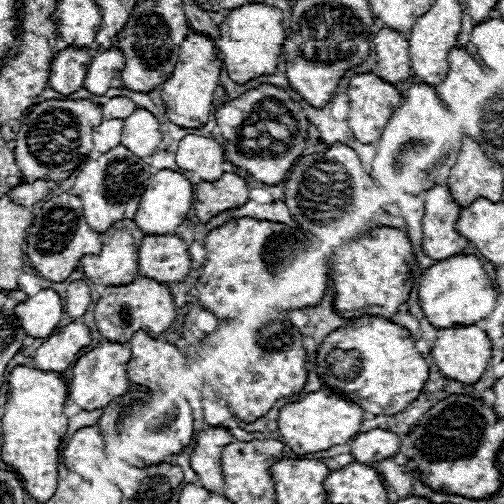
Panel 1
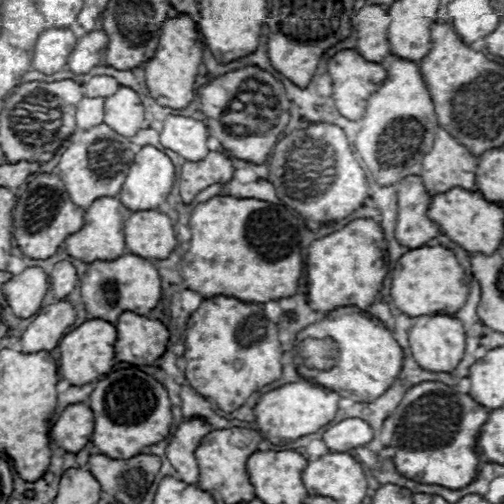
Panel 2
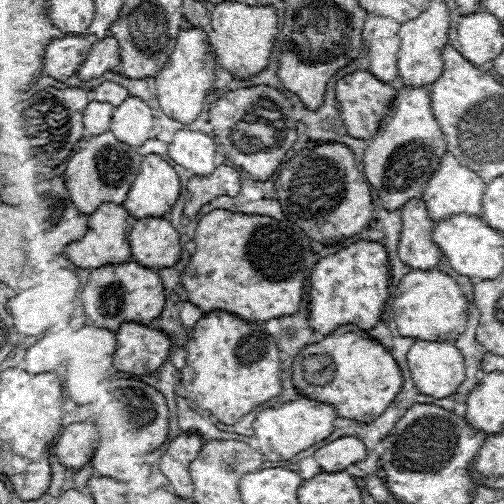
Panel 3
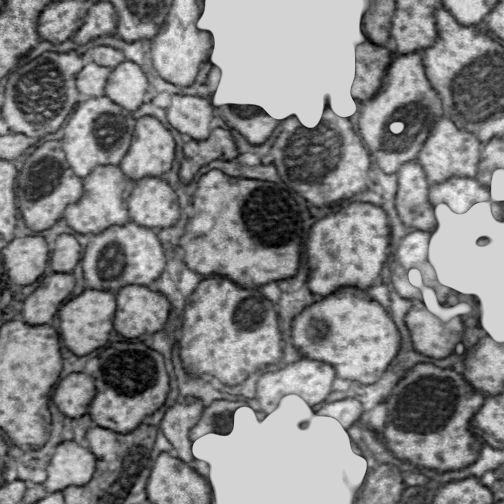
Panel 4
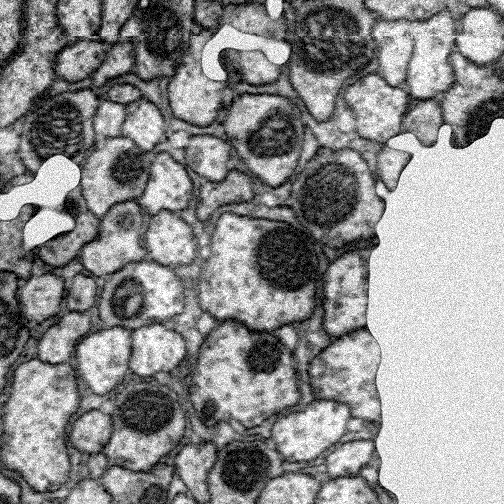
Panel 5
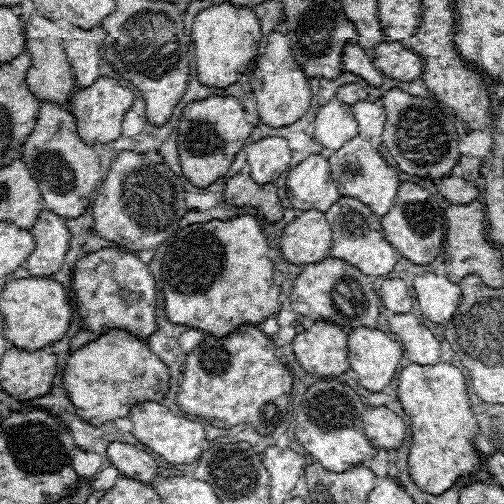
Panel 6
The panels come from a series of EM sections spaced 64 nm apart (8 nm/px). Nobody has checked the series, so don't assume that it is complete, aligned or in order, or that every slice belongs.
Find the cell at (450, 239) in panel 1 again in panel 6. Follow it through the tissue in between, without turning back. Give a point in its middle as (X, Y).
(51, 238)

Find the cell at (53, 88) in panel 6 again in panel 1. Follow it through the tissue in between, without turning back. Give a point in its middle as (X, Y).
(435, 34)

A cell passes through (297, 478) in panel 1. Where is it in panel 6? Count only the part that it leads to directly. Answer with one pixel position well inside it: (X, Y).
(187, 500)

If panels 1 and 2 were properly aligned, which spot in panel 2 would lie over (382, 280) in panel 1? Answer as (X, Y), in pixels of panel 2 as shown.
(357, 267)

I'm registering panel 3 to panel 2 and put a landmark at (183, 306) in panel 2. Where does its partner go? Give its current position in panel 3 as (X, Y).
(185, 318)

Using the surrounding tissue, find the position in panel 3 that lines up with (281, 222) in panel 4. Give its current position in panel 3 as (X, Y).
(282, 260)

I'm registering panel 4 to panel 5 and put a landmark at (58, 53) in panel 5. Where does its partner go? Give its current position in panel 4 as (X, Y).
(41, 13)

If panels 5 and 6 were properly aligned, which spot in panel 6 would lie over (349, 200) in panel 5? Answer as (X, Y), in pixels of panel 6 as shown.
(128, 201)

